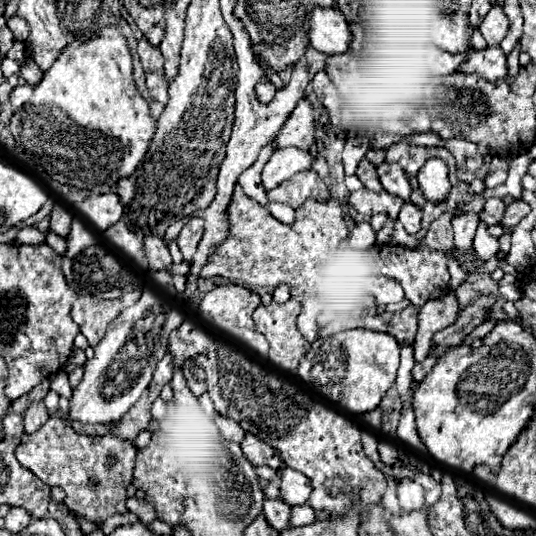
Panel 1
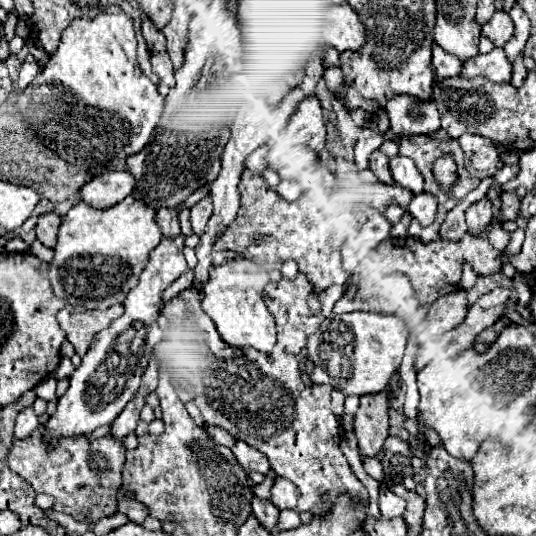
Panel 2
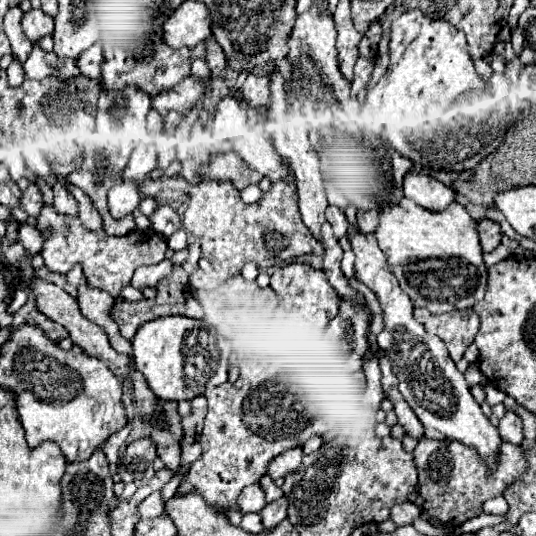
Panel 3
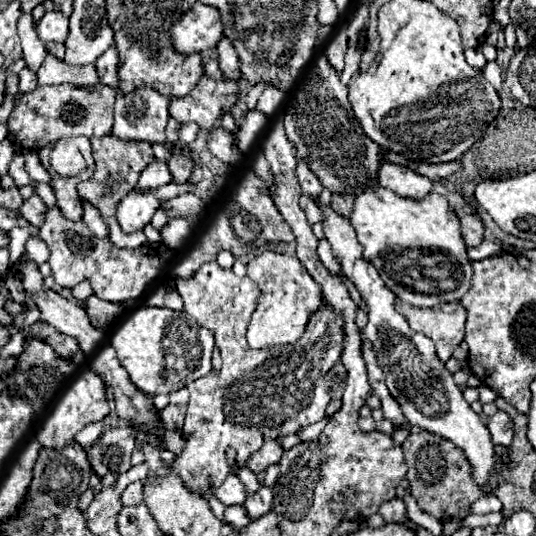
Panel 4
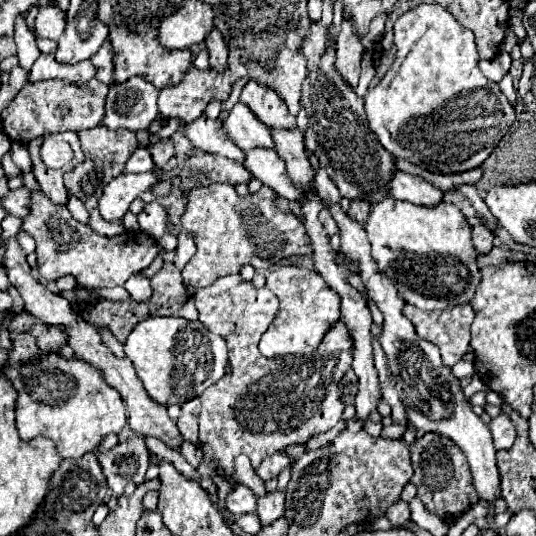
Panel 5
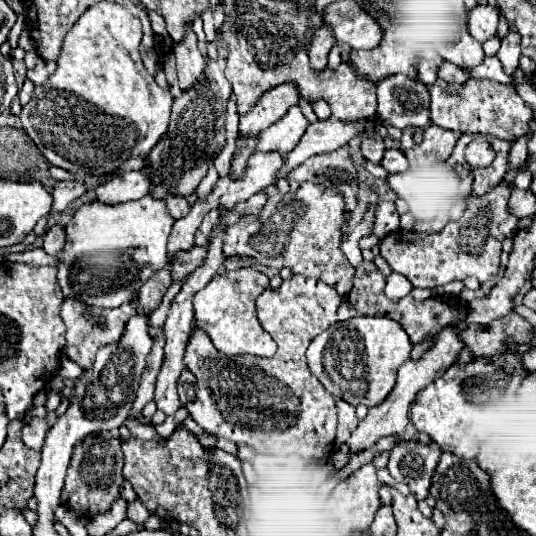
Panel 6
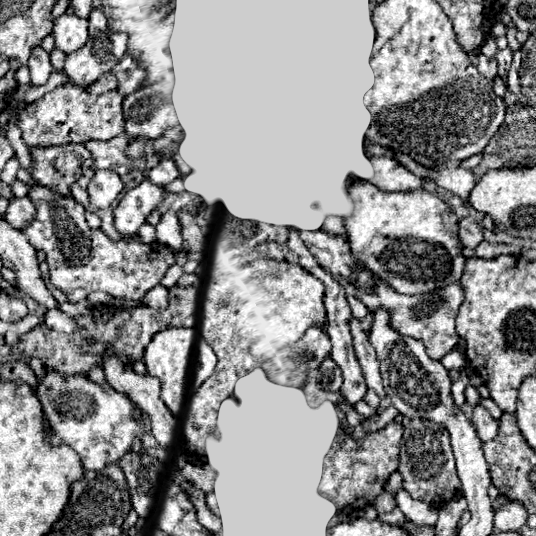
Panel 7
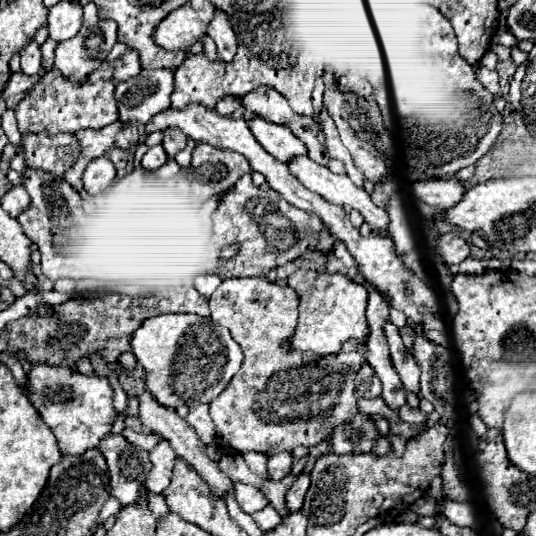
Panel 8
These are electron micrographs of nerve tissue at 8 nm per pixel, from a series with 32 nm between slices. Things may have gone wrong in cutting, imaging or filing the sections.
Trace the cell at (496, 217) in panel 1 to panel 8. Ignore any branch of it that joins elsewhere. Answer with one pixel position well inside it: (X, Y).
(15, 203)

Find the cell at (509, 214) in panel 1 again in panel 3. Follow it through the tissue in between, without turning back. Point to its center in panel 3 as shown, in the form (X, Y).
(11, 194)

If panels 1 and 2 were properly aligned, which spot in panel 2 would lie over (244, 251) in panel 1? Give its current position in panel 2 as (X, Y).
(253, 228)

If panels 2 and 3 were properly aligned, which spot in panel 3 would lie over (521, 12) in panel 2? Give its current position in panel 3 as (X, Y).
(12, 8)

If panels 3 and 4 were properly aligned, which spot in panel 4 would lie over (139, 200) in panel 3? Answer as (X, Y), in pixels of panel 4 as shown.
(153, 214)

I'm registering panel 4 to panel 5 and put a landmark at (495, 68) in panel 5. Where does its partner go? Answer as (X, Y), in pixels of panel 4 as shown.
(480, 58)

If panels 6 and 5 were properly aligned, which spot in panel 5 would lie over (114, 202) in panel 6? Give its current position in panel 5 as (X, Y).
(421, 202)

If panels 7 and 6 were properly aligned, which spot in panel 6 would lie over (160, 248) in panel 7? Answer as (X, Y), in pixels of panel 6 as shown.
(396, 236)

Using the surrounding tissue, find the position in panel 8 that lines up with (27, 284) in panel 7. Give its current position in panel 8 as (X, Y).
(18, 273)

